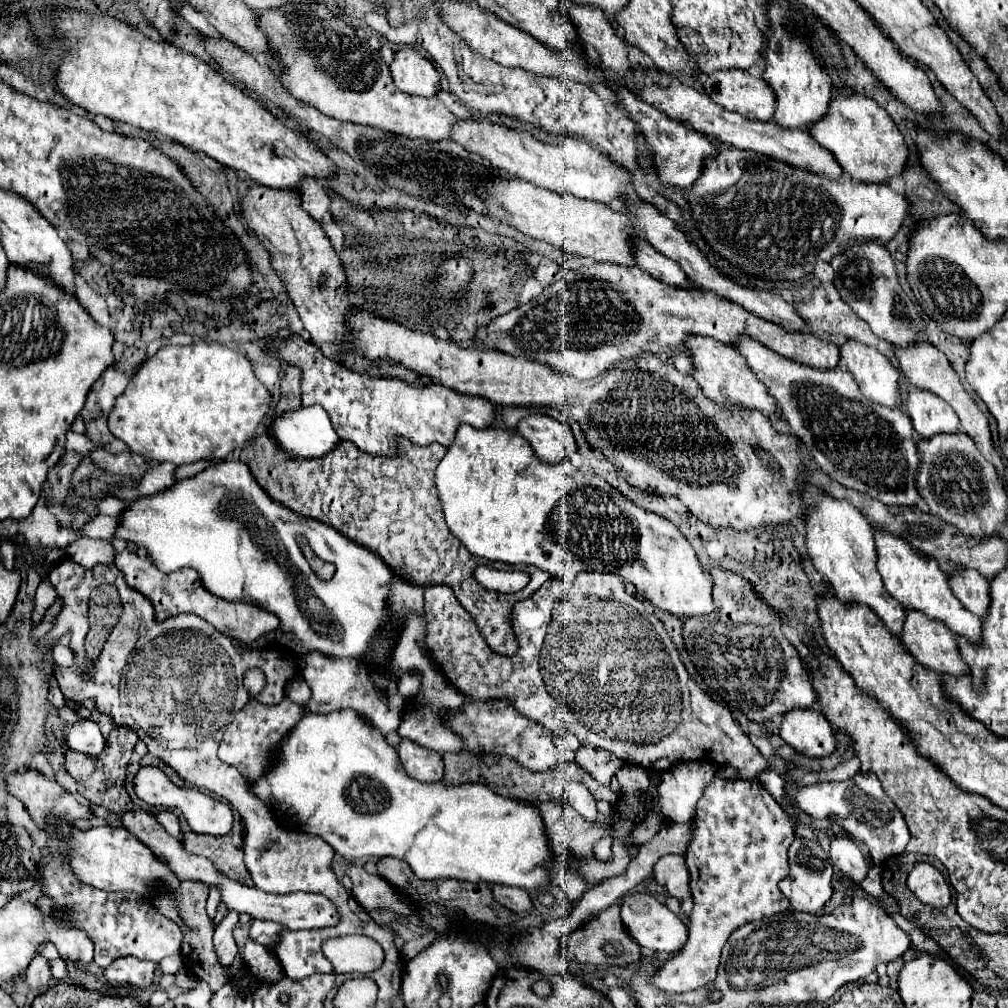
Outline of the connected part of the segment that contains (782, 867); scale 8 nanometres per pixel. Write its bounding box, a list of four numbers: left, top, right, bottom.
[651,778,793,992]

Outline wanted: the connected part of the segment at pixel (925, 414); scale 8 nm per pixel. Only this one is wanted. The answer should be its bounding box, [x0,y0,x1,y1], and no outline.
[907,388,959,438]

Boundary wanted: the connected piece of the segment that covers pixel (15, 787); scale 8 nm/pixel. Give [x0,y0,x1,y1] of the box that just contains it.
[7,770,91,830]

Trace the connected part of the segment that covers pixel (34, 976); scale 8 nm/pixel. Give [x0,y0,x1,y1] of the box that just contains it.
[23,956,51,988]

